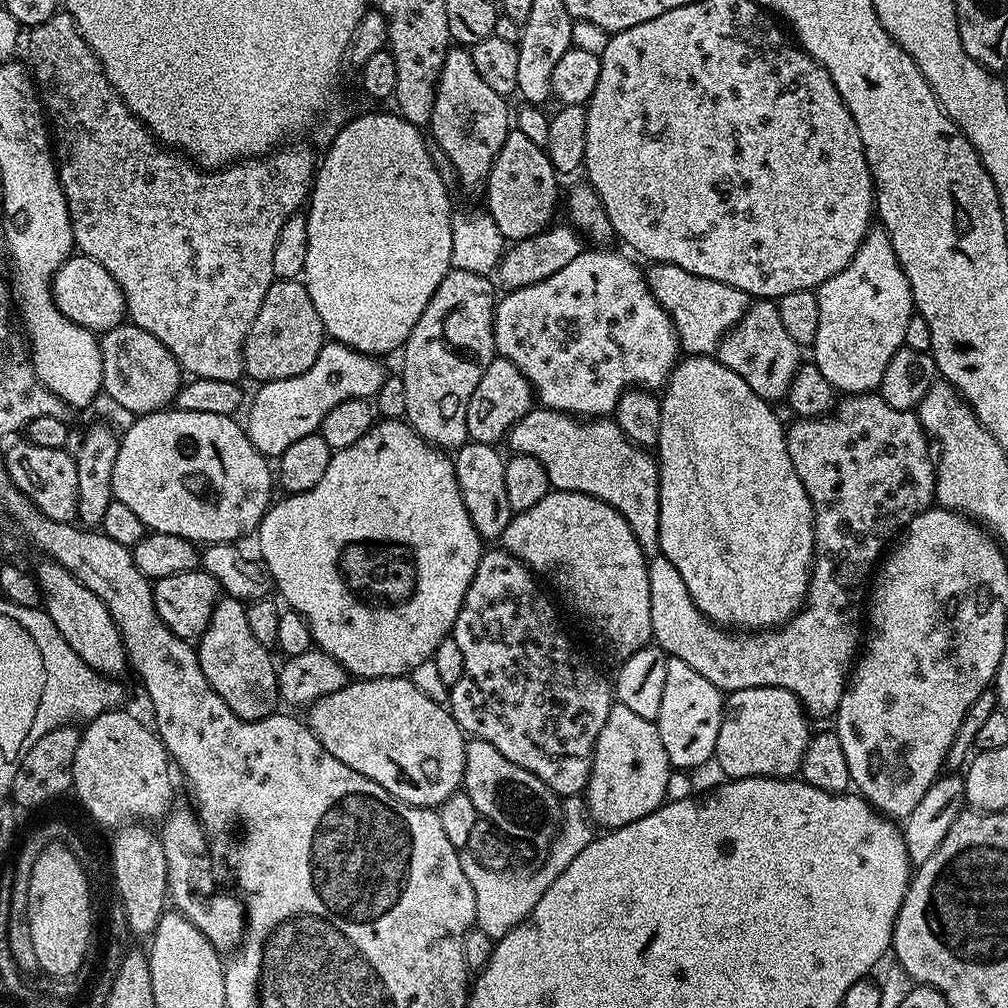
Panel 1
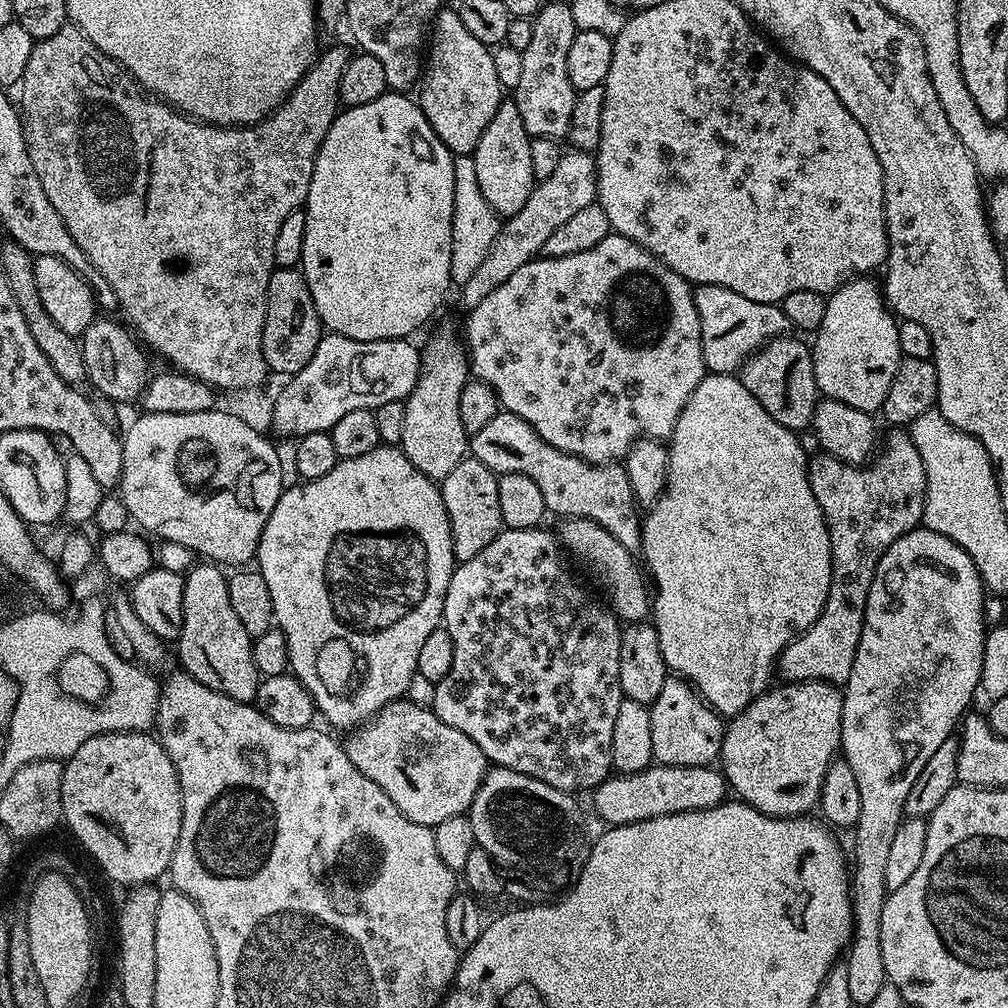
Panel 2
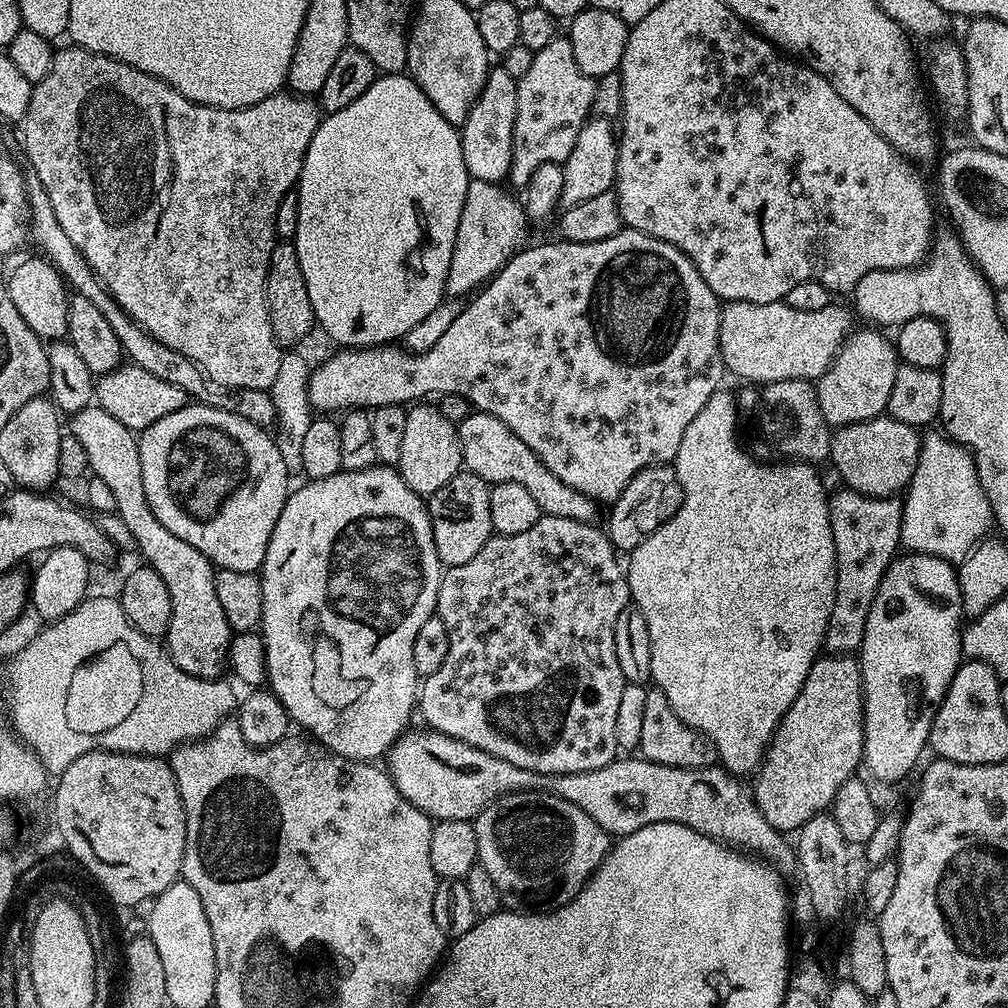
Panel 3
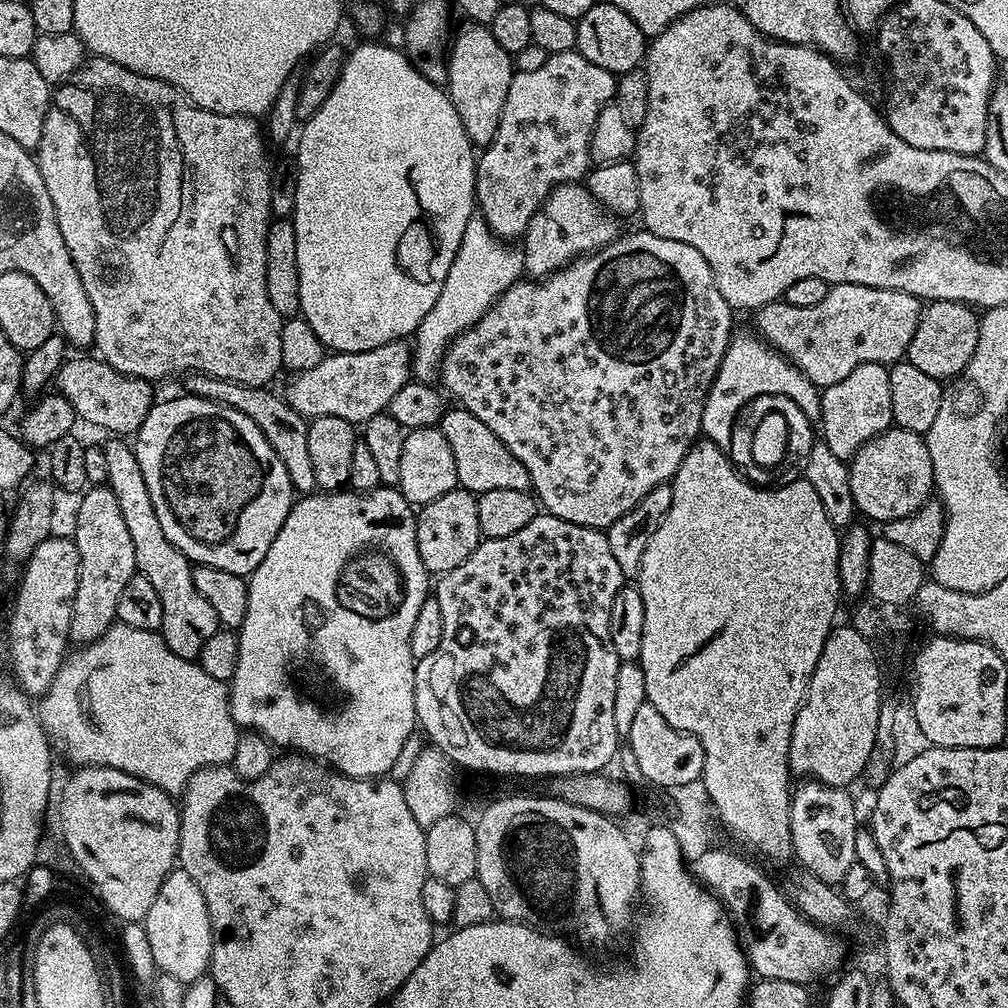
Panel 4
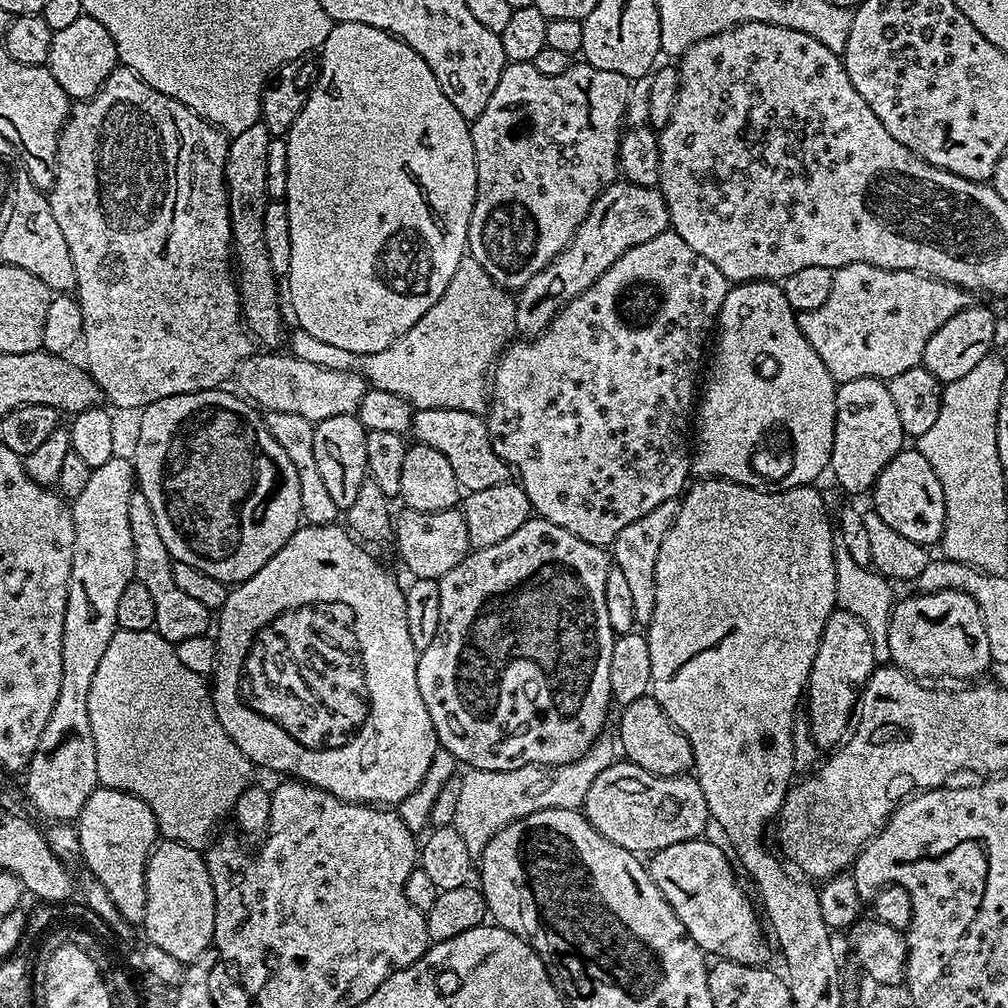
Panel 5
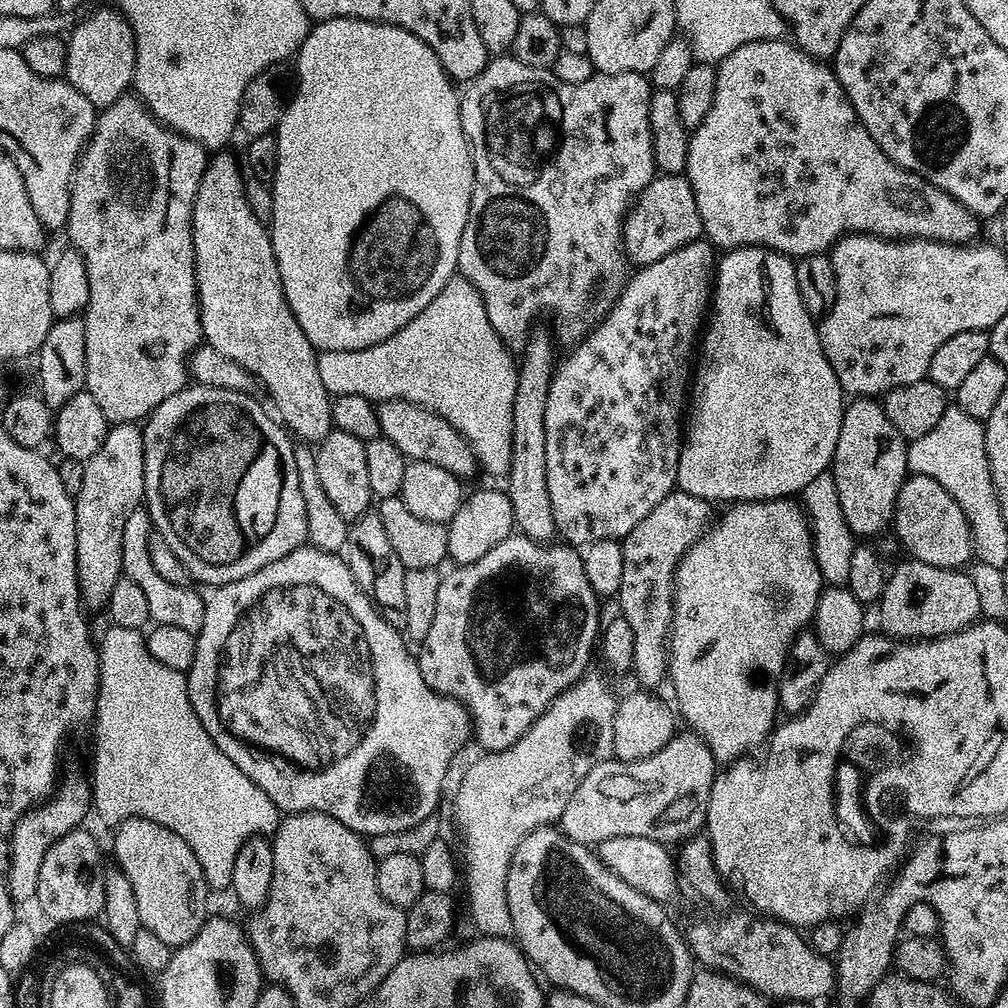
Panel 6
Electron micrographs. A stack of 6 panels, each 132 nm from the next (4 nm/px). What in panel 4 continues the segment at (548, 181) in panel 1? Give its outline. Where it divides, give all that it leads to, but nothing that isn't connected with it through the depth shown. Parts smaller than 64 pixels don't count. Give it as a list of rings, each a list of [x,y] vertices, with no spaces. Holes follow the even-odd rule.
[[[465,23],[465,28],[453,35],[446,52],[446,91],[466,134],[476,146],[487,146],[498,134],[498,118],[502,118],[502,106],[510,90],[514,75],[514,60],[494,39],[491,27]]]

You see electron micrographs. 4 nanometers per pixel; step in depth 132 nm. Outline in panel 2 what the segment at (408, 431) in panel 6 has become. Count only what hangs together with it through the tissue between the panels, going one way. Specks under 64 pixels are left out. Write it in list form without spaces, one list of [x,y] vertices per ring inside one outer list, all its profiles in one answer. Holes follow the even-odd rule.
[[[503,410],[497,411],[496,416],[490,418],[486,426],[482,426],[482,430],[471,433],[470,452],[478,458],[478,462],[490,466],[490,470],[494,470],[499,477],[506,474],[526,474],[526,478],[534,478],[551,515],[598,522],[598,526],[602,526],[602,530],[610,530],[610,534],[614,534],[614,538],[618,538],[618,542],[622,542],[628,552],[636,554],[641,551],[642,512],[634,498],[634,490],[630,490],[630,478],[624,472],[623,463],[591,464],[582,458],[566,454],[550,446],[550,442],[546,442],[526,421],[518,418],[518,414]]]

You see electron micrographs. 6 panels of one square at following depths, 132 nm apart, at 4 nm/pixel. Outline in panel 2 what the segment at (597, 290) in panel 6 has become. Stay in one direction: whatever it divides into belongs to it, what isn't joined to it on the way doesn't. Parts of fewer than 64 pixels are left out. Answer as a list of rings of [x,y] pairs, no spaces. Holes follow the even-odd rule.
[[[567,2],[545,3],[540,11],[531,17],[531,22],[534,31],[530,42],[526,45],[526,50],[522,52],[522,79],[518,81],[518,86],[514,89],[514,99],[518,106],[518,114],[522,114],[522,122],[529,136],[559,141],[567,137],[570,114],[574,114],[577,91],[566,74],[566,62],[567,55],[570,54],[570,42],[574,42],[578,29],[574,22],[574,14]]]

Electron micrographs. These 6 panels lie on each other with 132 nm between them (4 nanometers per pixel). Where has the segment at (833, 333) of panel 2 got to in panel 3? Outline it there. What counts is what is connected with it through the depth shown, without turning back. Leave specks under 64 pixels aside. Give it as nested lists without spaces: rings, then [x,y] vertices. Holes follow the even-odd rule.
[[[853,331],[834,362],[815,381],[818,406],[829,426],[872,420],[887,409],[898,363],[896,345],[880,333],[883,331],[872,331],[876,332]]]

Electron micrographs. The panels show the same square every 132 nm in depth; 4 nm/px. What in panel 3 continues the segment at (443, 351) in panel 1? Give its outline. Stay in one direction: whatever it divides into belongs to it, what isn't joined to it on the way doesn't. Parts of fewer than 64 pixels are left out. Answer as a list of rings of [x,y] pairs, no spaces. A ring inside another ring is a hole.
[[[420,402],[408,408],[406,431],[402,441],[402,454],[398,471],[401,478],[422,497],[433,496],[450,478],[462,471],[464,459],[460,449],[460,433],[457,425],[451,424],[432,402]]]

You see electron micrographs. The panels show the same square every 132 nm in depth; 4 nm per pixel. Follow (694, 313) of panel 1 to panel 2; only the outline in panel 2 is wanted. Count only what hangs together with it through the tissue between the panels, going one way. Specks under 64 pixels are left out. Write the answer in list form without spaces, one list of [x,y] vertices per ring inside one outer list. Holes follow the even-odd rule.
[[[695,285],[692,293],[702,330],[702,358],[705,369],[712,374],[732,374],[740,365],[765,344],[783,336],[790,325],[780,304],[750,302],[726,286]]]

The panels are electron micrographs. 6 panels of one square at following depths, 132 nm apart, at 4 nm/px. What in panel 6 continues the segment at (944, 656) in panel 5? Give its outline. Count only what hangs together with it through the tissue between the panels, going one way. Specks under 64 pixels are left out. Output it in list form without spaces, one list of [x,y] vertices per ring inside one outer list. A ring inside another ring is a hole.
[[[904,558],[893,572],[891,569],[878,601],[879,608],[879,631],[885,637],[901,642],[935,640],[937,636],[961,632],[968,625],[977,623],[981,615],[978,590],[974,590],[974,582],[967,571],[930,566],[911,558]]]

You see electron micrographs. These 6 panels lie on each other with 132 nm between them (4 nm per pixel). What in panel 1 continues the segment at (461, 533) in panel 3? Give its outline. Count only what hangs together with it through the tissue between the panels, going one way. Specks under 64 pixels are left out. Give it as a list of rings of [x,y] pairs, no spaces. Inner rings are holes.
[[[469,440],[461,448],[455,449],[452,461],[458,478],[458,490],[462,490],[462,502],[466,502],[466,514],[470,514],[470,522],[474,522],[474,530],[478,530],[484,542],[499,541],[514,515],[506,495],[505,457],[500,456],[500,450],[490,444]]]

